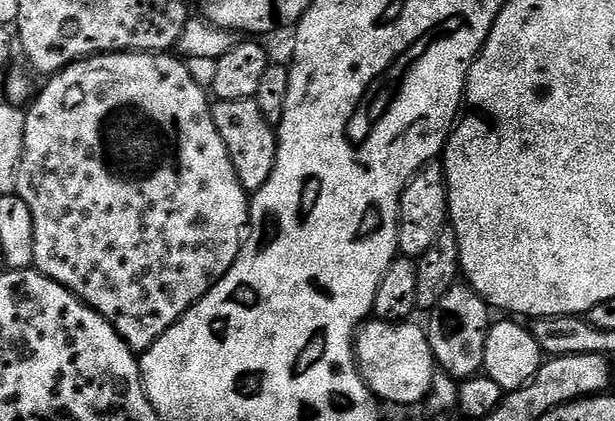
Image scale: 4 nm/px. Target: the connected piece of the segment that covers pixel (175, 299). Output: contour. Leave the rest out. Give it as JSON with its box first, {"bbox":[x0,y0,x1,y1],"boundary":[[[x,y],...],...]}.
{"bbox":[16,52,250,352],"boundary":[[[121,52],[119,54],[98,54],[94,58],[86,58],[83,62],[75,62],[73,66],[67,66],[65,70],[51,75],[44,86],[44,91],[35,97],[35,100],[26,110],[26,132],[24,133],[24,147],[22,148],[22,160],[16,177],[16,194],[22,200],[26,200],[30,208],[30,216],[34,216],[34,266],[40,273],[62,284],[70,293],[81,298],[94,312],[98,312],[111,326],[122,336],[122,340],[134,352],[149,350],[162,335],[170,329],[183,314],[196,302],[201,302],[213,286],[223,278],[224,274],[236,262],[240,255],[240,248],[246,238],[246,227],[250,222],[250,194],[238,180],[238,172],[234,172],[234,164],[230,160],[230,152],[226,152],[226,144],[222,144],[222,136],[218,136],[218,128],[214,128],[212,119],[212,107],[209,95],[205,87],[194,84],[194,76],[190,76],[187,65],[179,57],[171,58],[168,52]]]}

